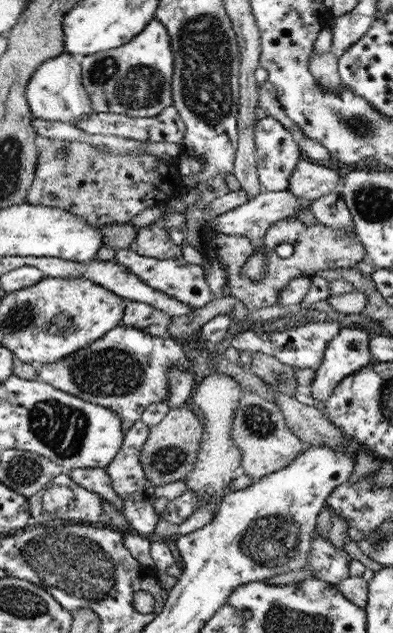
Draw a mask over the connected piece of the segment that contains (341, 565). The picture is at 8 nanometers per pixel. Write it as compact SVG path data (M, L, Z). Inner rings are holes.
M314 534L313 552L310 553L308 568L312 570L312 578L322 579L329 584L338 585L350 577L348 566L352 560L344 549L332 545L330 539Z

